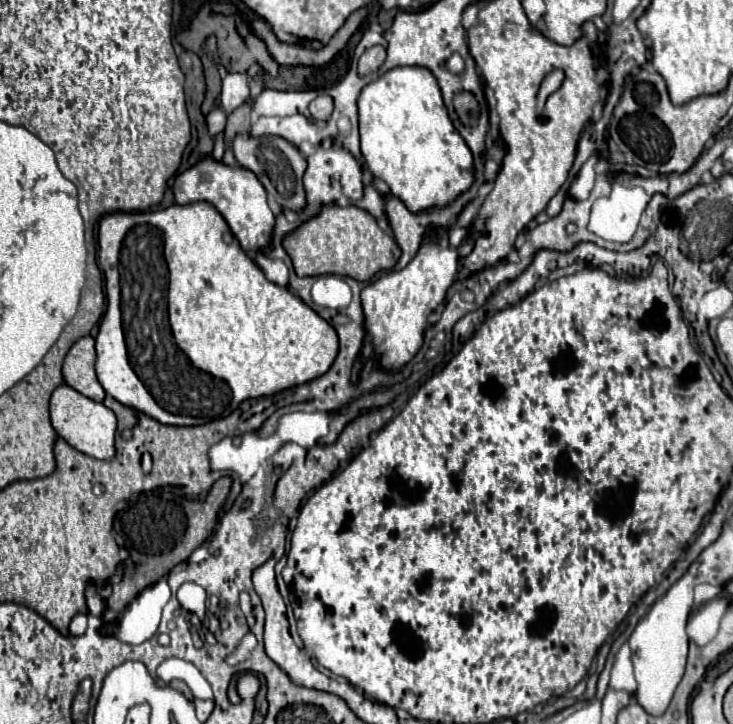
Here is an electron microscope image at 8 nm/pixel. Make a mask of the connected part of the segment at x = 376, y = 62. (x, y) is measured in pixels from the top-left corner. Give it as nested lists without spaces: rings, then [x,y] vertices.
[[[375,45],[375,47],[371,47],[369,51],[365,51],[363,57],[359,59],[359,73],[361,73],[361,75],[367,75],[369,71],[373,71],[371,67],[379,69],[379,65],[381,65],[383,59],[385,59],[385,55],[387,55],[387,49],[385,49],[383,45]]]

